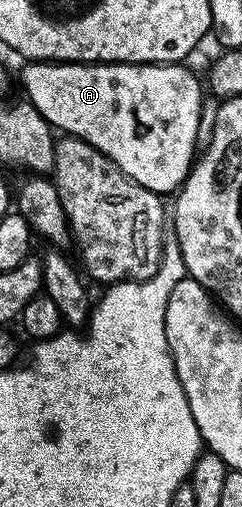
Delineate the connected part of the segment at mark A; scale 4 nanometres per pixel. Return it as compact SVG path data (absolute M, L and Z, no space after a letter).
M33 61L25 64L24 89L27 100L43 115L53 127L53 130L70 137L80 137L90 143L98 151L102 151L130 179L134 179L142 187L161 195L175 194L188 178L188 171L194 164L198 153L196 137L201 136L200 119L200 81L185 66L180 63L65 63L62 61Z

